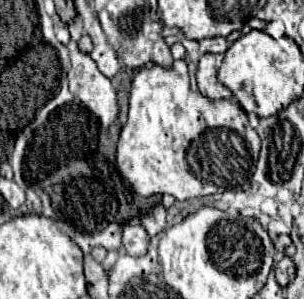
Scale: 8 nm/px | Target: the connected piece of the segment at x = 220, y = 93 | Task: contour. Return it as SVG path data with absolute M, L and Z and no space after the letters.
M205 53L199 59L199 67L197 67L197 85L199 91L207 97L207 99L231 99L233 93L219 83L217 79L217 69L221 65L221 55L213 55L213 53Z

